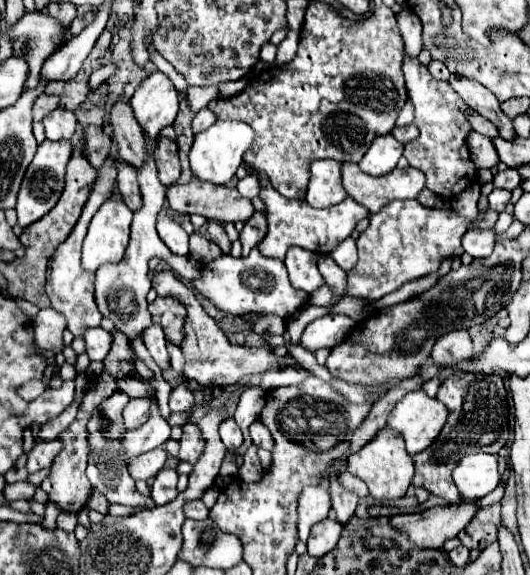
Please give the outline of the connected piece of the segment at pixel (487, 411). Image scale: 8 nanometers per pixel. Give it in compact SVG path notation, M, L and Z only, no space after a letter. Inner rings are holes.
M456 371L442 381L436 399L448 407L448 421L442 427L436 441L428 449L412 457L416 469L412 487L424 487L428 493L446 499L448 505L454 505L462 503L462 495L458 493L458 487L452 481L454 465L458 465L458 461L470 449L498 453L510 439L508 393L504 389L504 379L500 375L474 375Z

